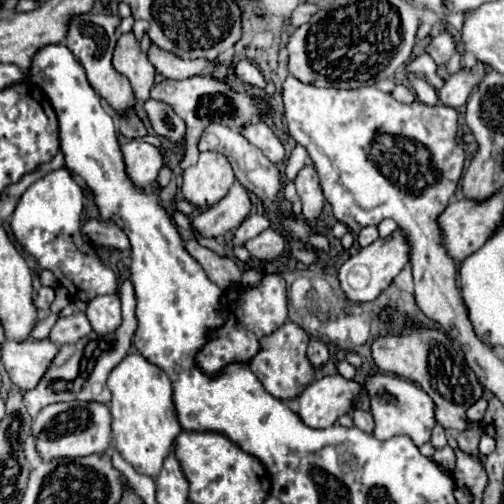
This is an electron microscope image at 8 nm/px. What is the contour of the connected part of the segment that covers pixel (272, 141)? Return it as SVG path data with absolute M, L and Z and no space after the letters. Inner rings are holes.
M256 122L256 124L248 124L248 128L242 128L240 134L252 142L254 146L258 146L264 156L272 162L272 164L282 164L284 162L284 146L278 140L278 136L272 132L270 126L266 126L264 122Z

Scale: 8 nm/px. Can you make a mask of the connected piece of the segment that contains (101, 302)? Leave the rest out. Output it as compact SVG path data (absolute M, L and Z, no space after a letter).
M118 294L110 296L98 296L88 304L86 316L98 334L110 334L122 324L120 316L120 298Z

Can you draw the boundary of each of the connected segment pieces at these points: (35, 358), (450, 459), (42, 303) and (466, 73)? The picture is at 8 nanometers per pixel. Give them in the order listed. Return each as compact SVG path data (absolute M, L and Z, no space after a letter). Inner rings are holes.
M4 340L2 344L2 364L10 380L20 388L34 388L44 376L44 368L56 356L58 346L50 340L26 340L24 344L14 340Z
M444 446L444 448L436 450L432 460L436 460L436 464L440 464L440 468L444 468L446 472L454 470L454 450L450 446Z
M42 286L40 290L38 290L38 294L36 294L36 298L34 298L34 304L36 304L36 308L40 310L40 312L46 312L48 308L50 308L50 304L54 302L54 290L52 288L46 288L46 286Z
M476 64L474 68L464 68L458 74L450 76L446 80L446 84L438 90L438 98L444 106L450 108L462 108L470 96L470 92L474 90L474 86L480 82L480 76L484 76L484 72L490 72L490 68L486 64Z

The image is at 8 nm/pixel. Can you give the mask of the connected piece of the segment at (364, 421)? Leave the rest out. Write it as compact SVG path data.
M354 406L352 410L352 420L354 424L364 430L364 432L372 432L372 414L370 412L364 412L362 406Z

